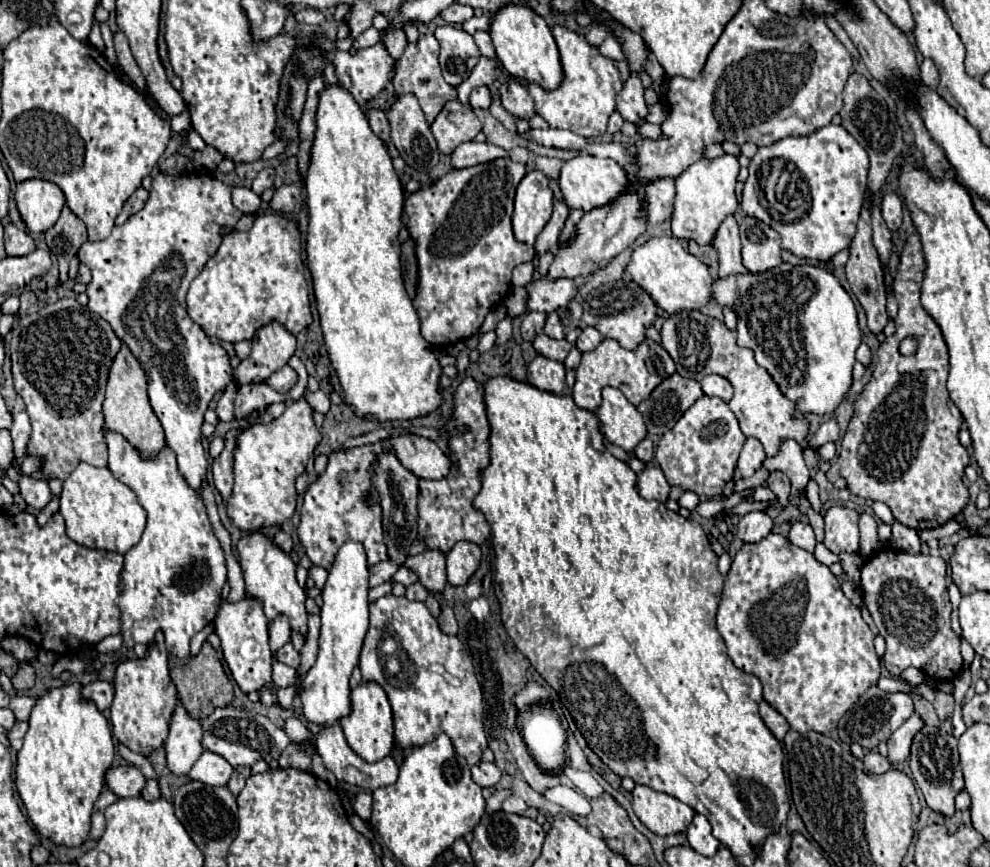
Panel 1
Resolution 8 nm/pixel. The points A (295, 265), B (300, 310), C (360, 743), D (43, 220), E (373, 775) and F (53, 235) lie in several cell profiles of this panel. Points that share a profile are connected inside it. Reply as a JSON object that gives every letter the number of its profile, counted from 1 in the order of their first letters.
{"A":1,"B":1,"C":2,"D":3,"E":4,"F":5}

